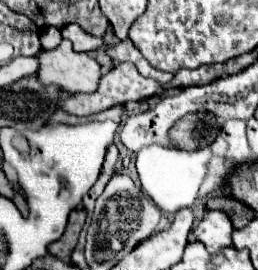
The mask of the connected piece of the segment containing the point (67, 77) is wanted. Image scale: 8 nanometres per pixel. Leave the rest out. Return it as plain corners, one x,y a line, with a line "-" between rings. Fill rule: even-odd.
64,39
56,51
40,51
38,79
42,85
58,83
70,95
94,93
102,79
102,67
88,53
76,53

